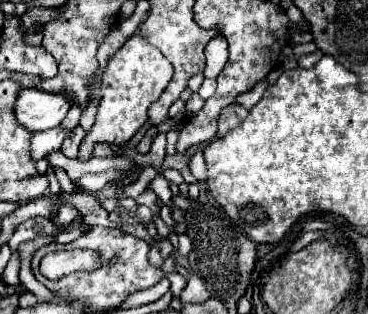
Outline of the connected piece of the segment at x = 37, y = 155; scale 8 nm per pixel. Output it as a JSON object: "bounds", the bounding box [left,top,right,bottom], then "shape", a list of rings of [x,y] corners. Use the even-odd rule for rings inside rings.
{"bounds":[30,129,68,161],"shape":[[[48,129],[48,131],[38,131],[32,135],[32,141],[30,141],[30,157],[34,161],[40,161],[44,159],[50,151],[54,149],[60,149],[64,137],[68,135],[68,131],[64,129]]]}

